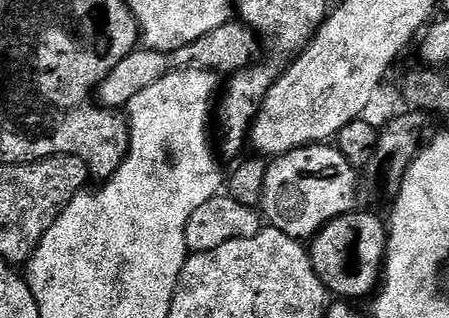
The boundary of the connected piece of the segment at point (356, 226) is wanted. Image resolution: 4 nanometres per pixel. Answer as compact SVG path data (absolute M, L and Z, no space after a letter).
M341 213L314 234L308 245L310 263L327 294L338 299L373 294L380 281L386 255L384 221L374 213Z

